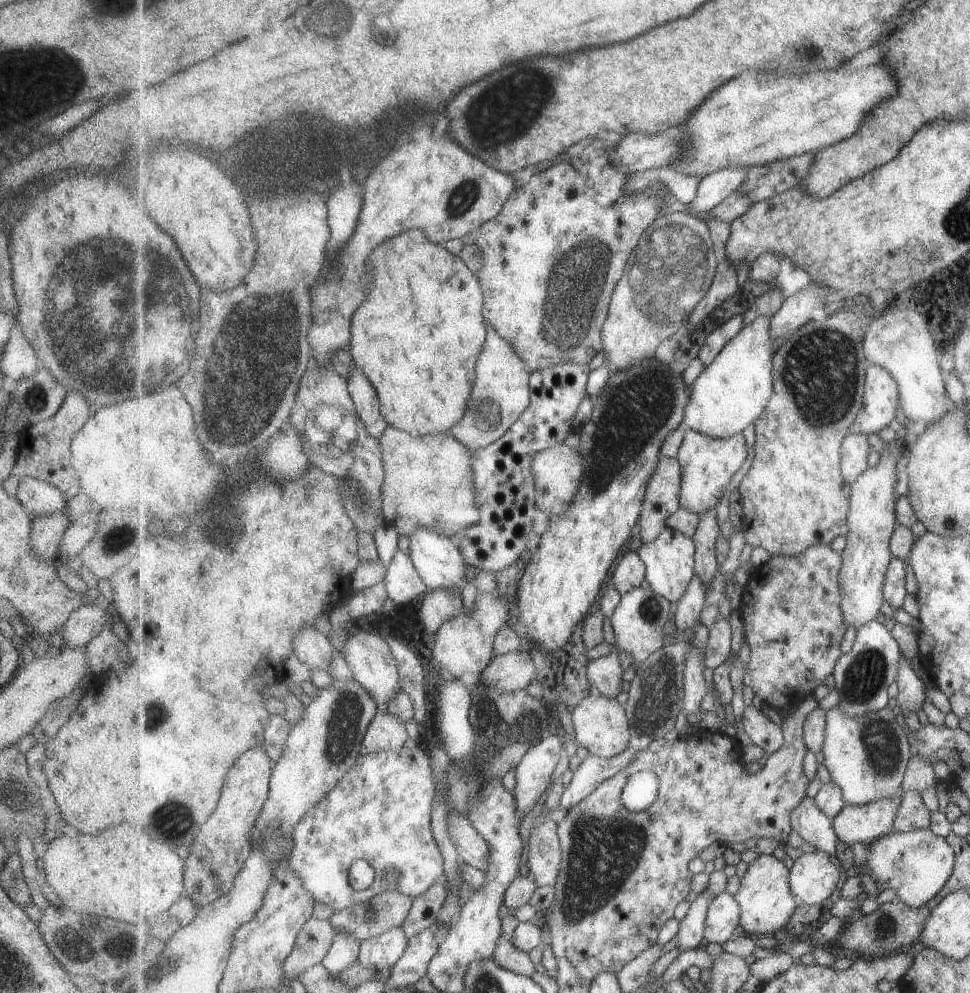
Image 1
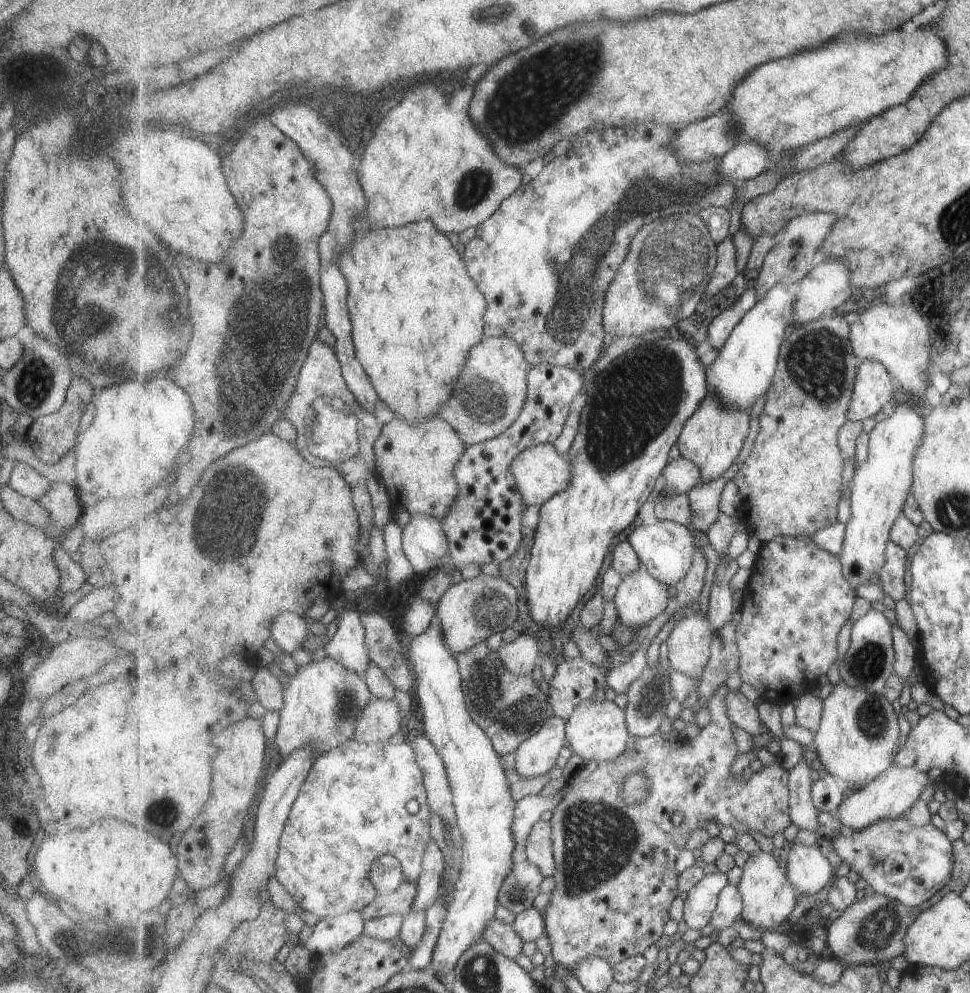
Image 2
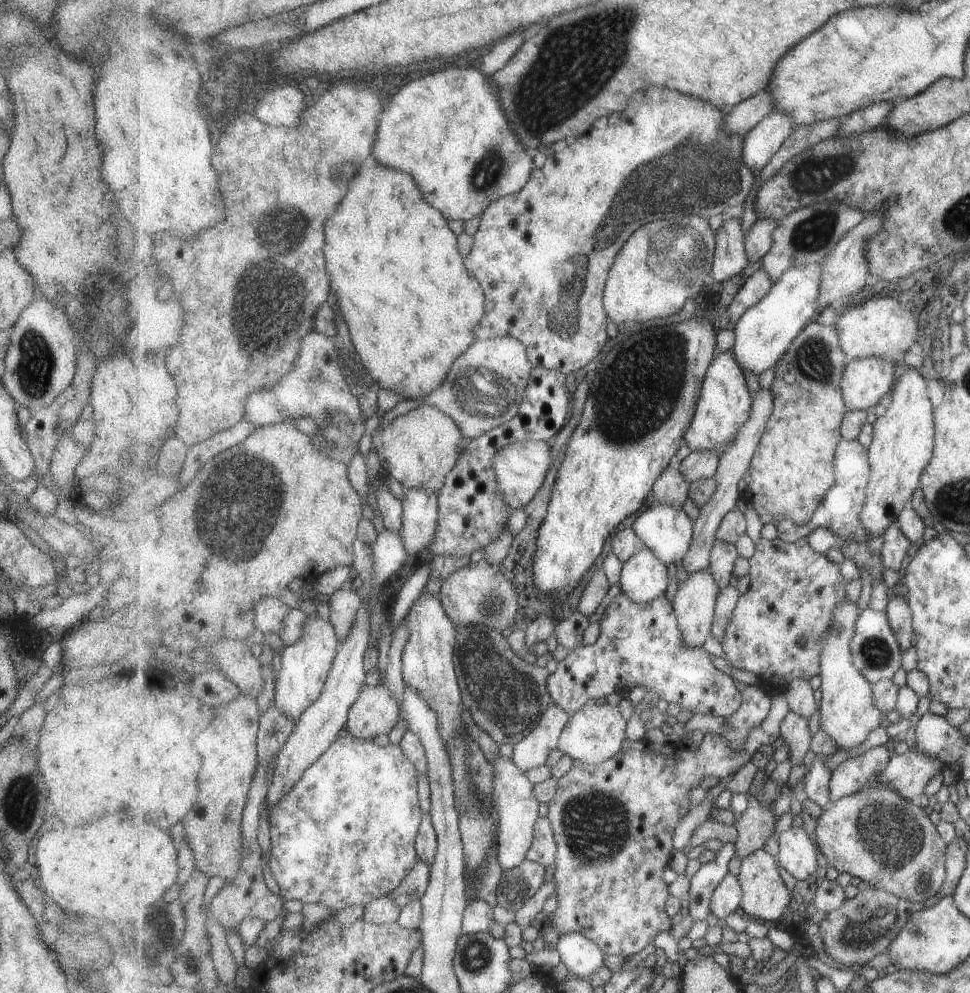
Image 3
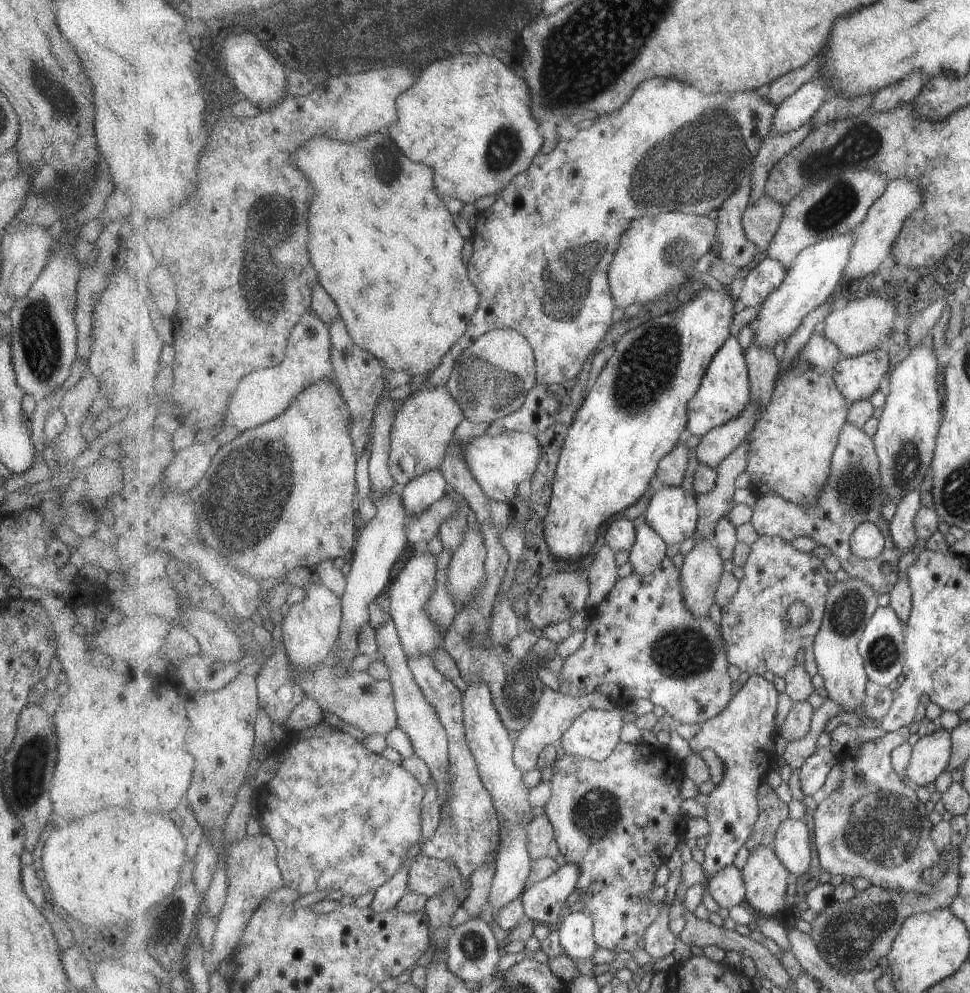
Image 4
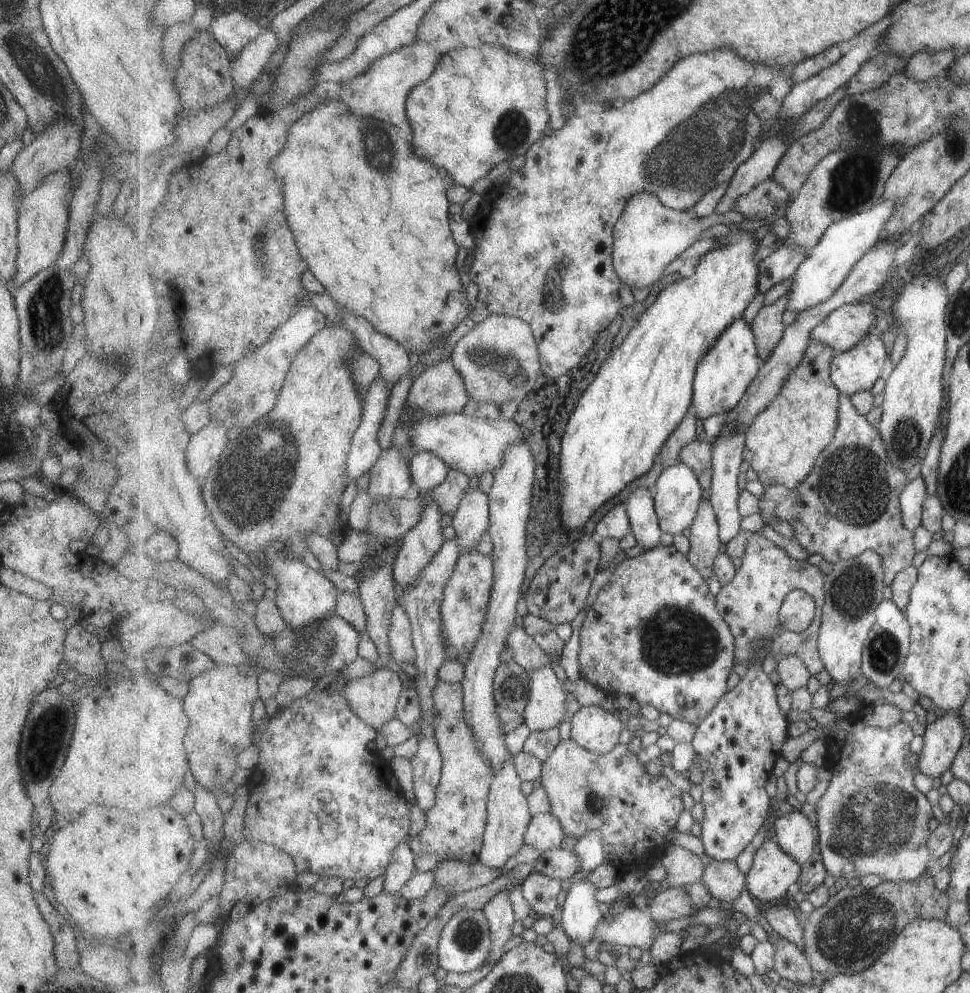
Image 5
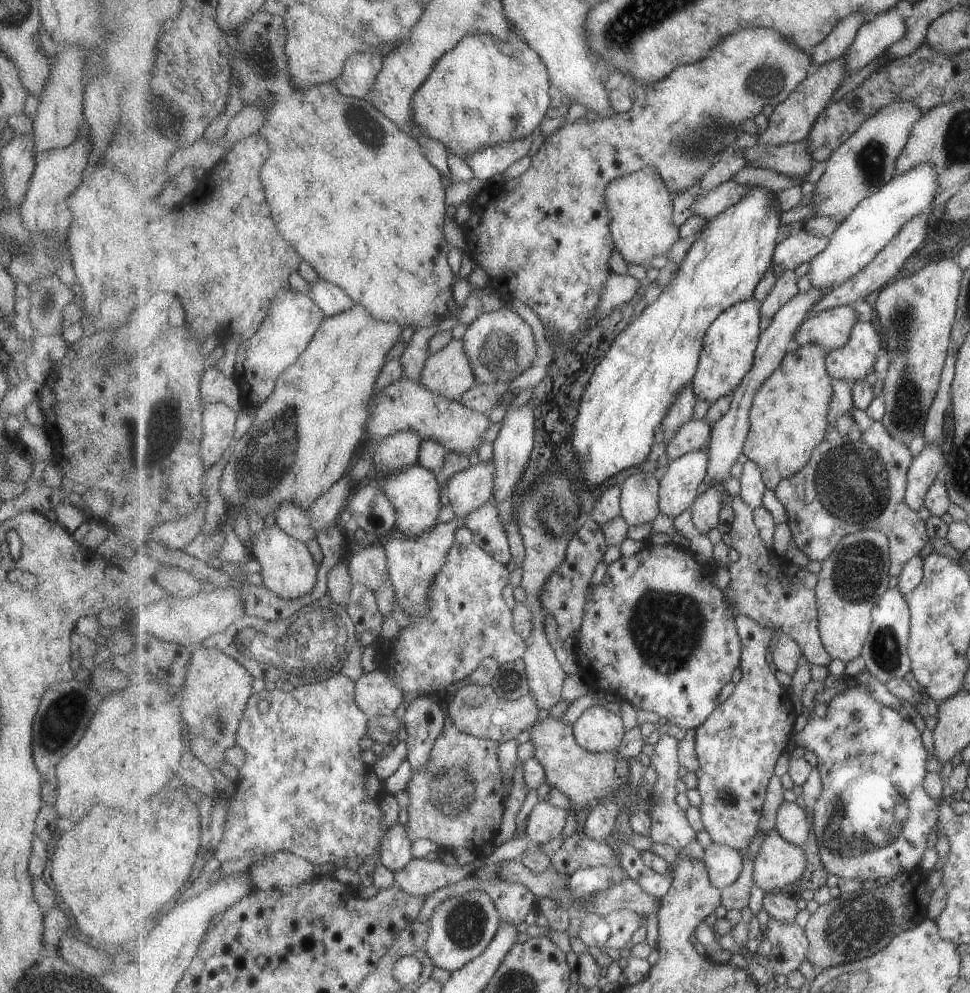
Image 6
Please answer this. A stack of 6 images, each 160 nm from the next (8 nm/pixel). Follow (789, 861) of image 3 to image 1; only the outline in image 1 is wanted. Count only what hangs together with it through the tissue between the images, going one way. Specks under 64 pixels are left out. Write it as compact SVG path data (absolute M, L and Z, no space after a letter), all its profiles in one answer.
M822 851L802 853L790 870L790 886L798 901L821 904L839 884L839 865Z

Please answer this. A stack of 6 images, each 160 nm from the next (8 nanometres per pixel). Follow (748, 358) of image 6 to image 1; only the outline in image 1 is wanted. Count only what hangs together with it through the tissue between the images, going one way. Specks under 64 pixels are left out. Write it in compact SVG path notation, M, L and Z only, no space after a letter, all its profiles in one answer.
M696 430L686 431L686 437L678 454L683 467L681 507L702 515L718 504L726 495L733 477L742 469L747 460L747 442L745 434L739 433L728 439L714 439Z

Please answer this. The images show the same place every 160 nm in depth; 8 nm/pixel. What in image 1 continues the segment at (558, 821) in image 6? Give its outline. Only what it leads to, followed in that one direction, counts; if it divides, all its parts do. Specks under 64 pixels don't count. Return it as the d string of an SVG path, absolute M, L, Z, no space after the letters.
M548 820L534 825L528 841L528 865L539 887L557 883L562 866L562 846L558 822Z

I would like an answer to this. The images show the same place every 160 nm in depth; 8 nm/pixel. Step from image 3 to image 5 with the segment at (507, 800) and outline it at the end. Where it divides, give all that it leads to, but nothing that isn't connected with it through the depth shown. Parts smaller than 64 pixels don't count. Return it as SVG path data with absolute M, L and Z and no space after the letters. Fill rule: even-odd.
M525 437L521 442L505 448L503 464L493 475L494 481L488 493L491 523L487 549L494 559L495 584L491 590L489 612L483 622L483 634L479 636L479 642L475 644L471 658L464 665L466 671L461 684L464 687L465 720L473 728L475 740L479 742L479 752L497 771L503 768L511 752L505 744L507 734L503 732L501 718L495 710L497 704L494 696L494 681L497 670L502 664L499 660L501 652L505 650L505 644L517 620L517 604L521 600L522 585L526 580L527 522L531 516L531 500L533 500L533 484L536 476L535 456ZM511 886L509 890L503 890L497 896L493 896L491 902L482 909L487 914L491 928L491 938L493 939L491 954L489 954L489 958L487 958L487 962L483 966L497 964L505 954L503 946L515 936L513 934L513 924L517 920L511 904L511 898L509 898L509 894L511 894L513 888L515 886Z

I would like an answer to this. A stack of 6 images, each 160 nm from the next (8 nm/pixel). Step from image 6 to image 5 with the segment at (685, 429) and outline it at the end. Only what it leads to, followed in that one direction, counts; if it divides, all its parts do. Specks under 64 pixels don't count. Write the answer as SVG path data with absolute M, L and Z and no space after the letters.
M693 440L679 454L681 461L689 464L695 470L701 486L708 491L710 491L713 481L712 448L711 442L707 442L707 440Z

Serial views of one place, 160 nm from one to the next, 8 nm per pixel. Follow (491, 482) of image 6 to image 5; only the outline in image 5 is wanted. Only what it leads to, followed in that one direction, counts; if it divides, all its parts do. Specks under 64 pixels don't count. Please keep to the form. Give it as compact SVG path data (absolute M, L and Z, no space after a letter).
M478 486L467 488L453 518L461 552L487 548L484 535L490 530L491 523L488 494Z

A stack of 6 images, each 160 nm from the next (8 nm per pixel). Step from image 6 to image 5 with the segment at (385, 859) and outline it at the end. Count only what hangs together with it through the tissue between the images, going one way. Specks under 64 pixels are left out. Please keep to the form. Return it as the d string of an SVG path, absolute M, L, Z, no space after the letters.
M401 842L395 848L395 855L391 860L391 865L388 867L385 875L385 890L389 894L400 894L401 888L413 878L417 871L415 860L416 853L412 850L411 843Z

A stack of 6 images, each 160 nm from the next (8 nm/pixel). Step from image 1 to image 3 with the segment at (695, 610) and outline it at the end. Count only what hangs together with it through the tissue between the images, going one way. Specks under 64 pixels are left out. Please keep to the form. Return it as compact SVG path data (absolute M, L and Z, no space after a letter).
M772 388L759 390L754 395L754 405L752 406L751 416L747 424L743 424L743 428L739 430L735 442L723 452L718 473L714 476L718 482L718 488L713 494L713 498L699 507L698 516L693 521L693 536L694 542L691 544L687 556L683 560L684 568L687 572L698 572L705 570L710 565L713 547L715 546L717 538L717 531L723 522L723 517L729 514L731 510L737 509L737 502L741 499L741 492L739 491L739 484L744 480L745 474L750 470L751 461L761 444L761 439L765 436L767 428L769 428L769 421L773 416L775 410L775 396Z

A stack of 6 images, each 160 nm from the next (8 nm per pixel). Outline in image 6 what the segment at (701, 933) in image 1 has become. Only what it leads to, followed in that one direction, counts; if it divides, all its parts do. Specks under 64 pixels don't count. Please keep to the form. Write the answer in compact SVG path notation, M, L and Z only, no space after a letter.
M737 615L736 621L743 643L740 664L742 678L732 694L696 729L696 751L700 767L695 773L698 781L697 789L702 796L699 810L706 837L711 842L743 851L760 831L763 809L766 806L766 792L771 778L774 777L773 770L779 756L787 751L789 739L795 732L793 726L798 715L795 713L789 690L779 684L775 672L769 668L769 662L765 658L771 638L777 636L780 631L775 627L763 626L745 615Z

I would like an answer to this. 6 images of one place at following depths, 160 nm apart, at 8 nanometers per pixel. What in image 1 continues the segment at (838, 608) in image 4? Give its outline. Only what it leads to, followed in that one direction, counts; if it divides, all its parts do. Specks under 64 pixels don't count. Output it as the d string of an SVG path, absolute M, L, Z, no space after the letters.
M837 704L827 711L824 763L831 781L841 788L848 804L863 805L883 796L891 798L904 790L904 779L911 759L911 743L905 725L893 714L892 704L883 711L860 717L847 716Z

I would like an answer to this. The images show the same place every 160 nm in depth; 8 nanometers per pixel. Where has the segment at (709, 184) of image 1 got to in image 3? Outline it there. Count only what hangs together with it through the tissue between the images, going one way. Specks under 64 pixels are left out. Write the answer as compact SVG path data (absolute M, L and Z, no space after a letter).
M782 111L768 114L744 140L744 161L754 172L759 172L783 146L794 131L792 119Z

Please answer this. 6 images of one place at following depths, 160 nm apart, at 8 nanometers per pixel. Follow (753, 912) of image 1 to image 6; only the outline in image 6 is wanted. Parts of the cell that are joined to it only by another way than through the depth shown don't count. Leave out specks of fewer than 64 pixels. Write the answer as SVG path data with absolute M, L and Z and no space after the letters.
M775 828L754 860L754 882L763 892L779 893L805 874L807 863L805 847L789 842Z

